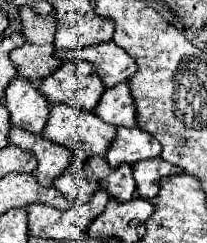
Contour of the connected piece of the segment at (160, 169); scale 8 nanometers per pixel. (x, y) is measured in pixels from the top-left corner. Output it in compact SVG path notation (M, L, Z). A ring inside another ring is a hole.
M154 157L150 161L138 161L132 165L136 193L138 193L138 197L144 197L144 199L154 199L158 195L158 181L162 177L180 175L180 173L182 173L182 169L162 161L160 157Z

